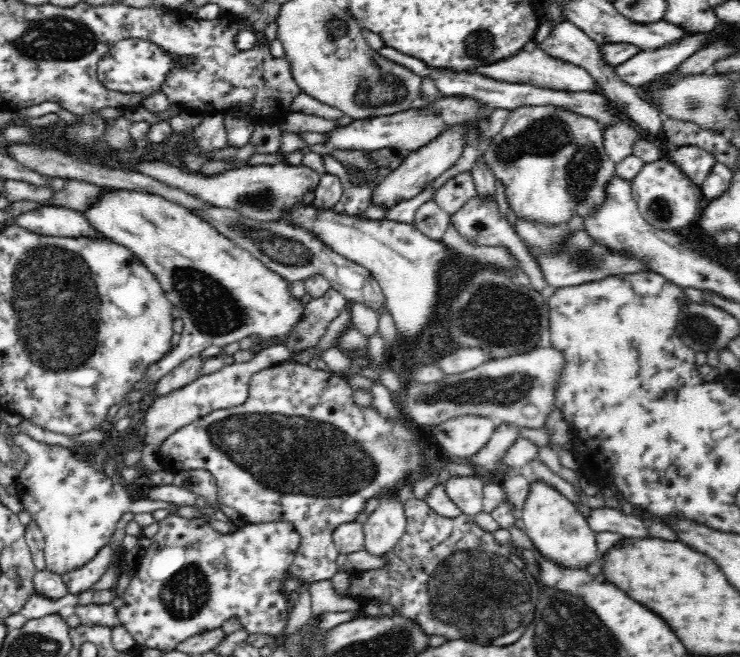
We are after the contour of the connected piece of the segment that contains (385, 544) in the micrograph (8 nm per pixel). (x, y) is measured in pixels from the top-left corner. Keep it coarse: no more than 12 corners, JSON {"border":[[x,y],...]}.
{"border":[[396,492],[363,523],[364,548],[384,557],[406,532]]}

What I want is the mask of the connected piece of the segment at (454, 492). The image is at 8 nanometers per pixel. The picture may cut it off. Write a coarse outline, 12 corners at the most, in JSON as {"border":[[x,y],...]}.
{"border":[[451,477],[446,494],[472,518],[483,511],[482,477]]}

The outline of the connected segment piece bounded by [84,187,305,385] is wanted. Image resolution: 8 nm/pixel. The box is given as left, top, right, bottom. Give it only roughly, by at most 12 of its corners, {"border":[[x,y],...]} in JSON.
{"border":[[102,187],[84,212],[183,320],[156,385],[208,346],[282,343],[289,281],[180,203]]}

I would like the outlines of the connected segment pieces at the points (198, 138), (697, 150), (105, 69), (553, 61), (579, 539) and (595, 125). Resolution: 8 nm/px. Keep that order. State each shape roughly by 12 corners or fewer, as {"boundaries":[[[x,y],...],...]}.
{"boundaries":[[[224,113],[194,128],[200,155],[229,147]],[[678,147],[663,157],[698,189],[718,164],[700,147]],[[126,38],[97,61],[108,90],[160,92],[167,72],[188,56]],[[537,48],[466,70],[494,80],[600,92],[590,73]],[[548,483],[519,513],[546,560],[585,569],[600,556],[587,518]],[[510,111],[485,150],[517,218],[583,219],[615,163],[597,120]]]}

